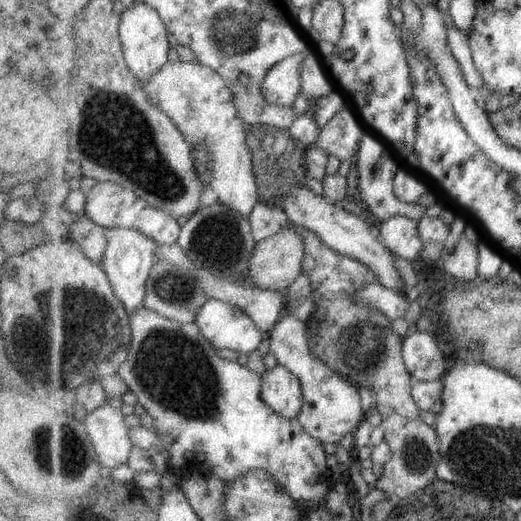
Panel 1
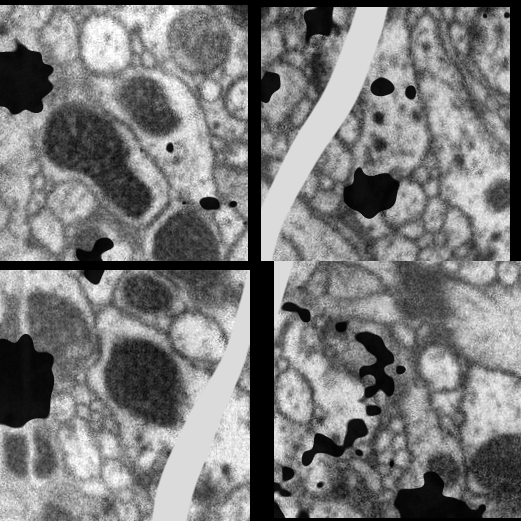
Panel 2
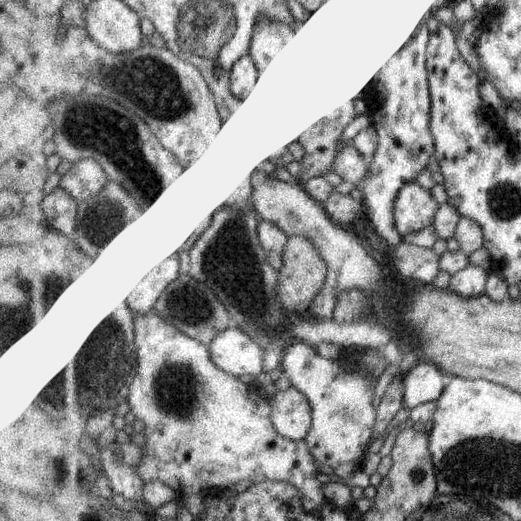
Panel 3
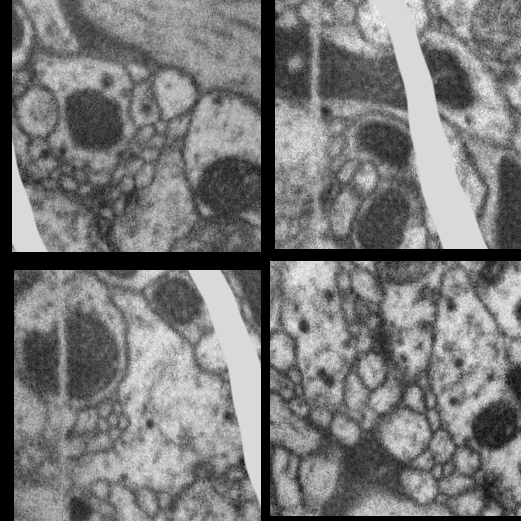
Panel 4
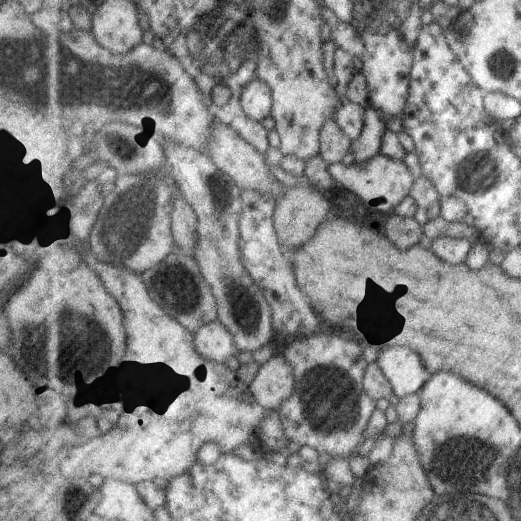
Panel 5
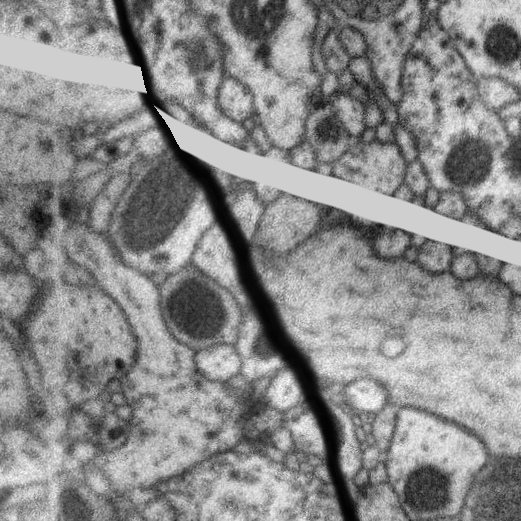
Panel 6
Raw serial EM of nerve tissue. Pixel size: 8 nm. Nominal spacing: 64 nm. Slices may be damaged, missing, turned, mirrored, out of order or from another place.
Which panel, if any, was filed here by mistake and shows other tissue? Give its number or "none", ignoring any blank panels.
none

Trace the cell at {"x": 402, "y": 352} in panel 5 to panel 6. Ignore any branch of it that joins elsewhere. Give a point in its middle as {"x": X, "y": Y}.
{"x": 366, "y": 396}

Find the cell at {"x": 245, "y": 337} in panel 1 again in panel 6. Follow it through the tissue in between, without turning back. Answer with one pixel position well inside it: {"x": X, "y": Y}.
{"x": 220, "y": 362}

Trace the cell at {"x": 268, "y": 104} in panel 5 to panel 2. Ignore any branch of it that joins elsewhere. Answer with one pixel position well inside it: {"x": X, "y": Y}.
{"x": 243, "y": 99}

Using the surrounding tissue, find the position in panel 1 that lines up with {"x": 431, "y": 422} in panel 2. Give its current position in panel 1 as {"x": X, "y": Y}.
{"x": 408, "y": 412}

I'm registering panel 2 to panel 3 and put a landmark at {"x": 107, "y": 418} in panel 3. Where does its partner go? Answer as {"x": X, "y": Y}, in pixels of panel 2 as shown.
{"x": 66, "y": 404}

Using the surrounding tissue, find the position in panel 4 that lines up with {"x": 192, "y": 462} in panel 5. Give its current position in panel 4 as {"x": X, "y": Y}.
{"x": 189, "y": 477}

